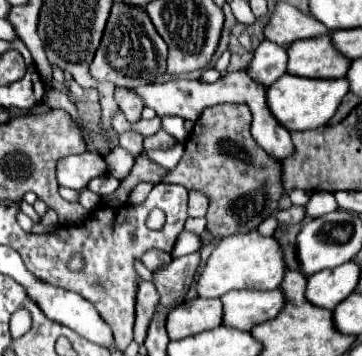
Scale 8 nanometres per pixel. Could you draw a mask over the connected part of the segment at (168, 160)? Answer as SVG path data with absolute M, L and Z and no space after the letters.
M176 144L174 148L170 148L170 150L150 150L148 152L148 156L152 158L152 162L154 164L158 164L158 166L164 166L164 168L168 168L168 170L172 170L178 162L180 162L180 158L182 158L182 144Z

